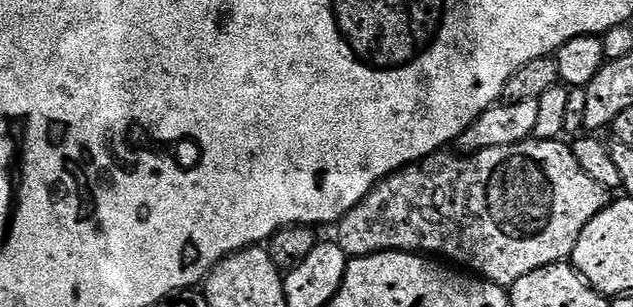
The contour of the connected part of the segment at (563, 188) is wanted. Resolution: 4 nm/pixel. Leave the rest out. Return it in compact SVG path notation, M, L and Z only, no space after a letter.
M530 138L511 146L491 146L487 150L479 150L472 154L457 155L452 151L449 153L449 150L442 150L434 152L431 156L424 156L417 163L408 164L406 168L391 173L385 180L380 180L346 216L337 221L335 243L350 258L373 256L377 252L412 252L414 254L428 254L430 257L439 256L433 258L440 258L445 262L454 260L455 263L462 264L462 266L457 265L462 269L470 268L473 271L470 273L474 277L490 280L492 284L512 286L515 282L519 282L519 278L523 278L523 274L531 274L531 270L539 270L543 266L568 261L573 255L575 242L579 242L579 234L583 234L587 222L591 222L591 218L598 216L611 203L610 189L599 186L599 182L595 182L595 178L590 178L583 170L583 166L579 166L579 162L575 162L572 147L568 143L561 143L560 139L535 140Z

